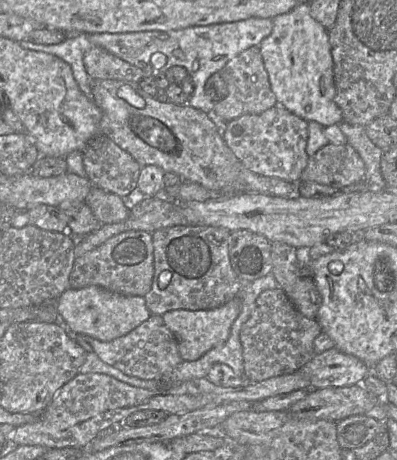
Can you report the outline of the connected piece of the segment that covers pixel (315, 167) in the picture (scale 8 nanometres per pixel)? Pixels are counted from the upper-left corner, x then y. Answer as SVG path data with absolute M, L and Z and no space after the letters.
M329 143L309 157L300 181L313 181L338 189L365 181L366 167L349 144Z

